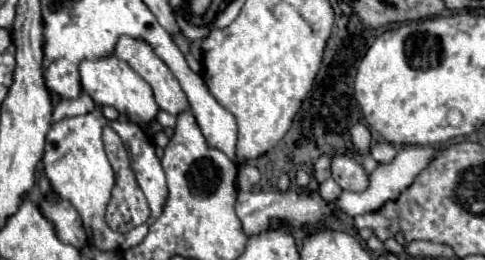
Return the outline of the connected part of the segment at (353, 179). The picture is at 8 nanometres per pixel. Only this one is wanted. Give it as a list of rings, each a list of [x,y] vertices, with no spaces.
[[[338,153],[332,157],[332,179],[344,191],[364,191],[368,183],[368,175],[362,165],[346,153]]]

